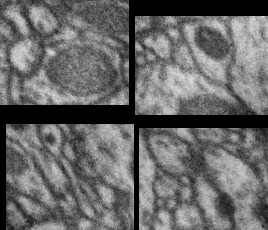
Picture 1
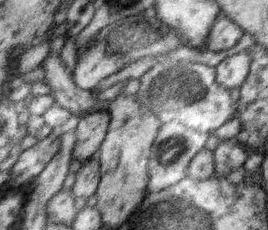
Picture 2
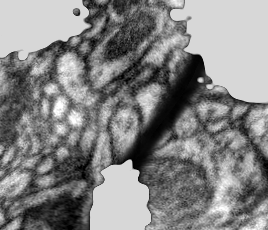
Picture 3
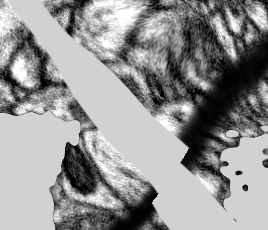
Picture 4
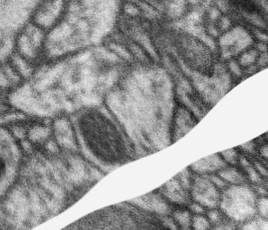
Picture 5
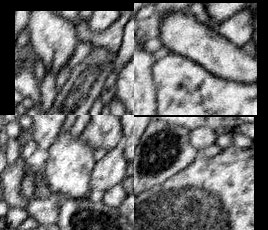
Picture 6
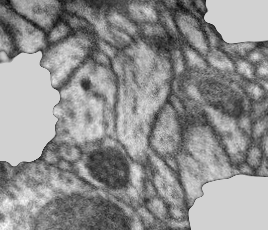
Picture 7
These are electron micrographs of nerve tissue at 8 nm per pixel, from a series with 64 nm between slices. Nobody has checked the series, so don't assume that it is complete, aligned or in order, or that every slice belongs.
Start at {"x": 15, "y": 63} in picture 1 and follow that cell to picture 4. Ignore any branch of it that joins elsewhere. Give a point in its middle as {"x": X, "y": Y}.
{"x": 24, "y": 68}

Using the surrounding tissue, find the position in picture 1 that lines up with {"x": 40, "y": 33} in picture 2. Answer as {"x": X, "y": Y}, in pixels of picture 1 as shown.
{"x": 93, "y": 158}

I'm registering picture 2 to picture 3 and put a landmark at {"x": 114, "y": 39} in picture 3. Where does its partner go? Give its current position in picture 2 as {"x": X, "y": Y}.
{"x": 98, "y": 39}

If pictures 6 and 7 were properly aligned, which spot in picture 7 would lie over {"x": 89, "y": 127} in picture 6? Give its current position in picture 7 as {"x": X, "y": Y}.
{"x": 184, "y": 137}

